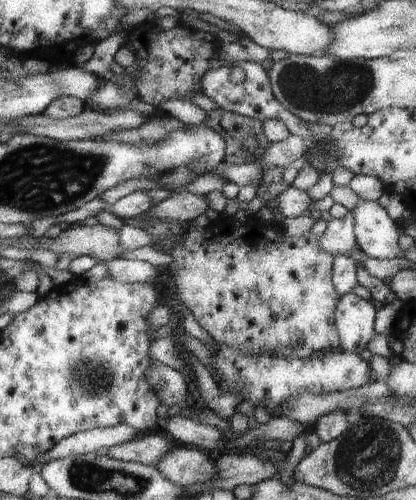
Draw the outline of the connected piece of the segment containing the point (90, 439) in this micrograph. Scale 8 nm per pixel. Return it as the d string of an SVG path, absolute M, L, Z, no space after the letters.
M124 424L111 425L108 427L95 427L80 433L66 436L56 442L48 451L43 454L40 464L51 459L66 457L67 455L79 455L81 453L94 453L99 448L109 448L113 445L130 441L143 433L137 432L134 428Z

